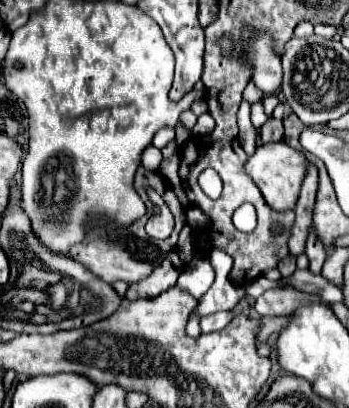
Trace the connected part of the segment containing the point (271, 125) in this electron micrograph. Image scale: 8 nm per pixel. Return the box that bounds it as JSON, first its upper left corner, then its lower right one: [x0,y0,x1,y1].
[260,117,284,143]

